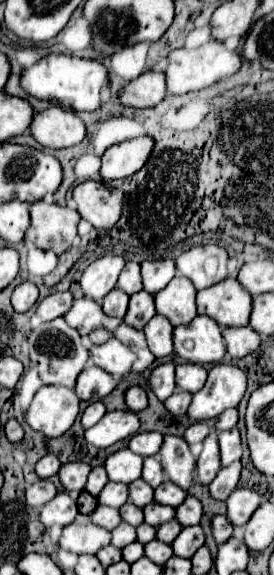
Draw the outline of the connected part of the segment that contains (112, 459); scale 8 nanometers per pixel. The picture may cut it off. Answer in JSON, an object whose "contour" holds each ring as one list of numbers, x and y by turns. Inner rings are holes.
{"contour":[[123,448,115,454,111,454,105,462,105,470,109,474,109,480,113,482,125,482,131,484,141,478,141,468,143,468,143,458,129,448]]}

